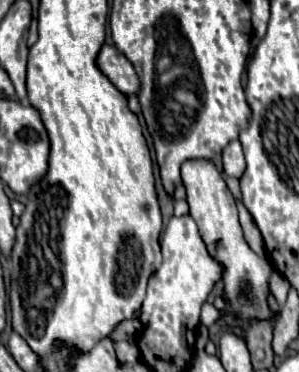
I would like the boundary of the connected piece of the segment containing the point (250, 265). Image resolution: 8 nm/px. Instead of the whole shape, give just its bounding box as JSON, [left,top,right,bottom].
[181,160,275,322]

